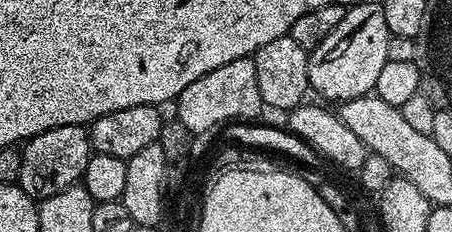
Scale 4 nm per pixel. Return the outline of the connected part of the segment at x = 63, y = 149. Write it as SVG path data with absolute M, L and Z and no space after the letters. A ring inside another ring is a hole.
M62 125L49 131L26 138L21 149L21 175L17 184L36 202L65 191L76 184L85 171L92 155L91 138L88 130L81 125Z

